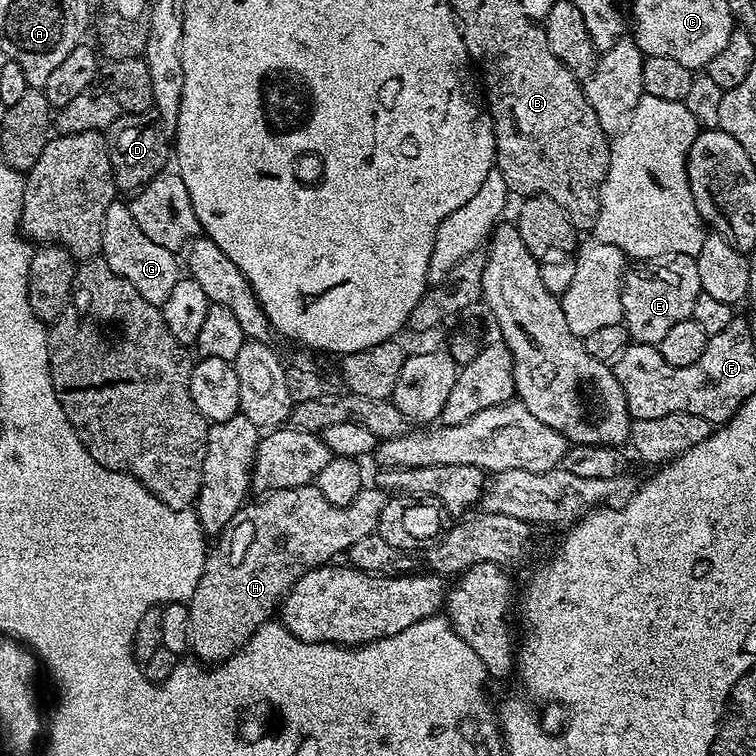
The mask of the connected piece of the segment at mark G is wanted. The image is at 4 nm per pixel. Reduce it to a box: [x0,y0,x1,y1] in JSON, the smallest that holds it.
[100,202,182,306]

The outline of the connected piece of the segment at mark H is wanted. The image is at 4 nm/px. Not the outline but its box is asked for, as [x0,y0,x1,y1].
[187,483,386,666]

